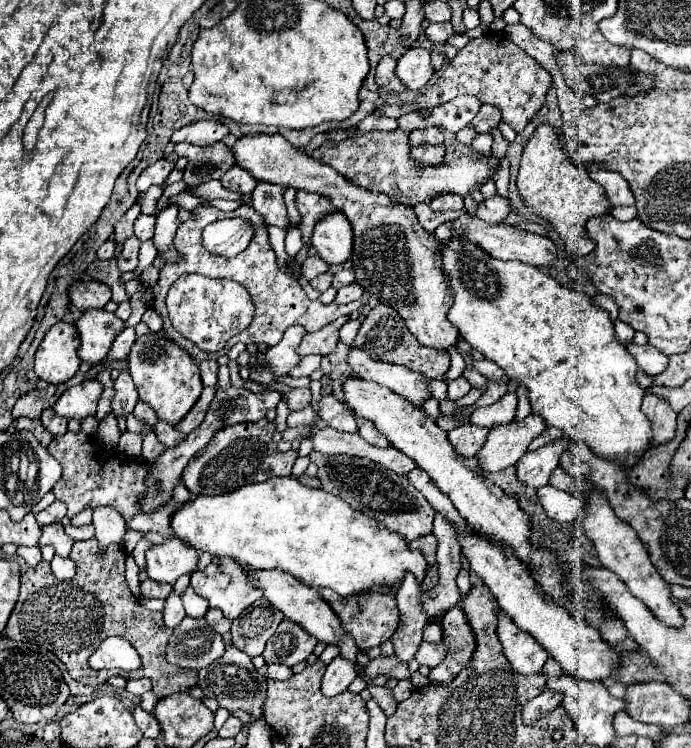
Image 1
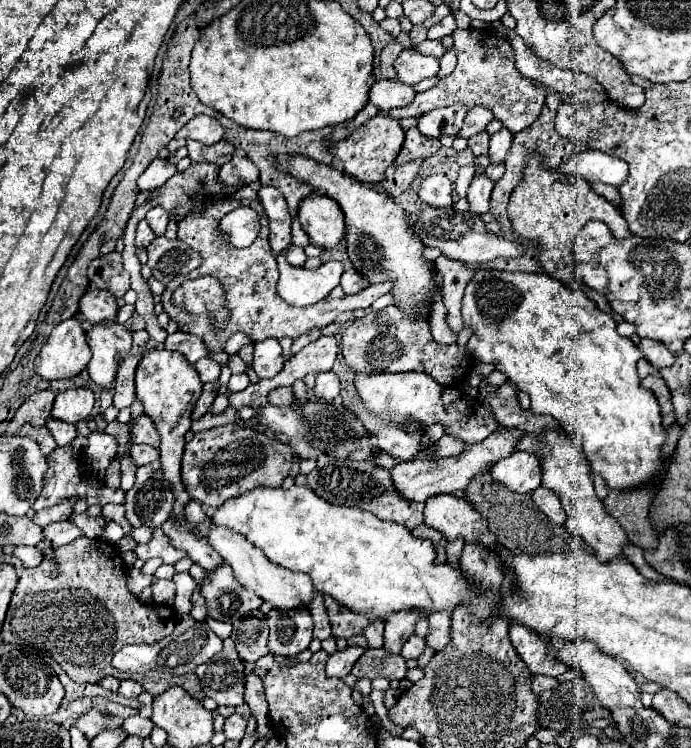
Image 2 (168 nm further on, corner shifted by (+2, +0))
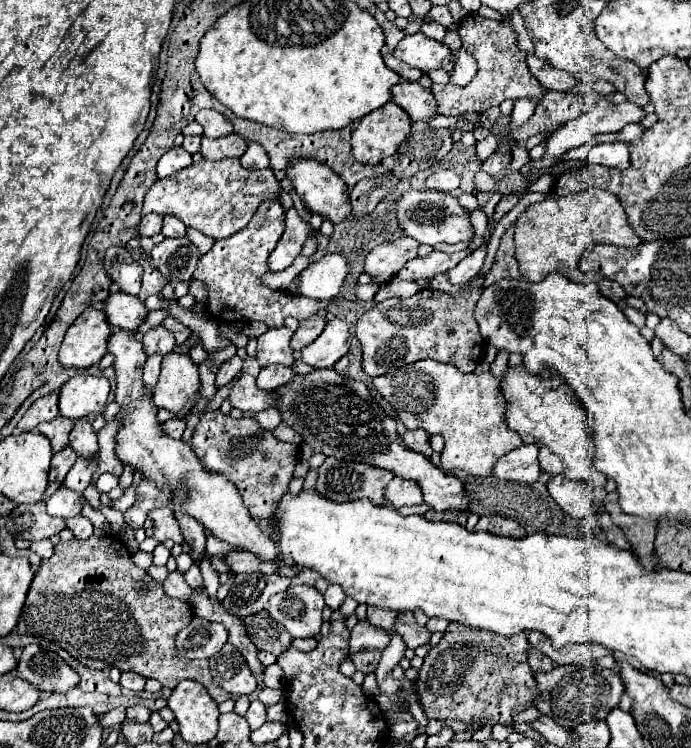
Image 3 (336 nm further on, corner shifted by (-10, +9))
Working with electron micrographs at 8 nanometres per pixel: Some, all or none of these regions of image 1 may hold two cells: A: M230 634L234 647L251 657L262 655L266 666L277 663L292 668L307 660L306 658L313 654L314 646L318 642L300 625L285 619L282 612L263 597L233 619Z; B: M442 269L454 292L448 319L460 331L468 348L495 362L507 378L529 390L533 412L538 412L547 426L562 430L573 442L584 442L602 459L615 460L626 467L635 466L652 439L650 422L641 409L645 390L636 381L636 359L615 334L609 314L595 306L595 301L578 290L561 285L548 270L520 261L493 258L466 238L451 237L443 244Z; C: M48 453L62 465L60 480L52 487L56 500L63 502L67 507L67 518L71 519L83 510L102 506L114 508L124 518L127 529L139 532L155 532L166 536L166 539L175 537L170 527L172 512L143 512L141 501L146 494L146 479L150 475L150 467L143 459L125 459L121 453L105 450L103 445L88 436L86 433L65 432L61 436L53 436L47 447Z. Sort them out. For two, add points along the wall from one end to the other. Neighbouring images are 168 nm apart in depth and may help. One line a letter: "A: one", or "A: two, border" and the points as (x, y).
A: two, border (284, 618), (266, 641), (261, 654)
B: one
C: one

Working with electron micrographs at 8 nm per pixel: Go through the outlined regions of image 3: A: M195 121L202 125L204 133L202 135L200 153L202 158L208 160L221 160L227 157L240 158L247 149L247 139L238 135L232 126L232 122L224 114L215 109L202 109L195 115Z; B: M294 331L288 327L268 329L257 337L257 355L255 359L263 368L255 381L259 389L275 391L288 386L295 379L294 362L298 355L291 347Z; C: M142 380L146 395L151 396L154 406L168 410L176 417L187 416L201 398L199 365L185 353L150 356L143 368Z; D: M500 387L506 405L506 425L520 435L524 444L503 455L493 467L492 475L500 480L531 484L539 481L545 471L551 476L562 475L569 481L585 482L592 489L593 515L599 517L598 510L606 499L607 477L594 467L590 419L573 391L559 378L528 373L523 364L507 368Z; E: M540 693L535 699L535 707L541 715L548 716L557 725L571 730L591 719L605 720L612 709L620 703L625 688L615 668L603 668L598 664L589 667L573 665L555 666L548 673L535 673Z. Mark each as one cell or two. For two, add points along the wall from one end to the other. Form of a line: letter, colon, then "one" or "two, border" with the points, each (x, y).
A: two, border (233, 131), (218, 137), (203, 135)
B: two, border (290, 367), (269, 365), (263, 368)
C: two, border (163, 356), (158, 376), (152, 396)
D: two, border (524, 444), (534, 443), (536, 445), (538, 464), (542, 471)
E: one

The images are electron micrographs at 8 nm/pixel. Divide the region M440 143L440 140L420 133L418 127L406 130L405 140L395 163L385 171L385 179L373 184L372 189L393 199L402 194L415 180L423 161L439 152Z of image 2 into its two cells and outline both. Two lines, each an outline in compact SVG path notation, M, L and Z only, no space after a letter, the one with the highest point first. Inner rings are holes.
M411 127L405 131L405 140L400 153L395 158L396 166L403 166L416 160L425 161L439 152L440 140L429 138L420 133L418 127Z
M416 160L403 166L396 166L396 163L393 163L385 171L385 179L373 184L372 189L394 199L410 187L422 165L422 160Z

